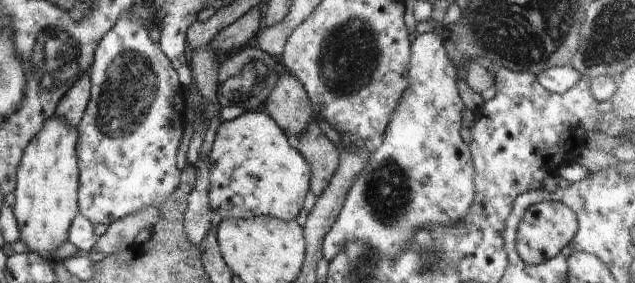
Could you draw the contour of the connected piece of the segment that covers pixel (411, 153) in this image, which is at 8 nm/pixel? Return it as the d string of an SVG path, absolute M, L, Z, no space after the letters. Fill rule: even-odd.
M437 30L422 35L416 35L415 40L411 42L410 50L411 57L406 91L403 92L402 97L398 101L398 108L395 110L395 113L387 126L386 132L377 142L377 149L371 154L366 167L362 169L362 172L353 182L350 191L347 192L344 206L341 208L335 223L329 230L329 233L324 237L322 254L325 261L330 262L335 256L337 256L349 240L363 240L370 248L373 248L380 257L394 258L402 252L402 247L411 239L412 233L415 229L420 229L421 227L424 228L424 225L427 224L451 225L453 222L461 221L467 215L471 204L474 203L475 190L472 155L469 146L463 142L461 135L459 134L459 130L461 129L461 111L463 111L465 107L457 89L457 67L455 67L454 63L448 58L443 38L441 34L437 33Z

